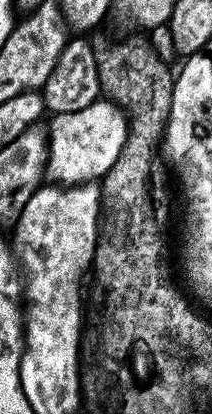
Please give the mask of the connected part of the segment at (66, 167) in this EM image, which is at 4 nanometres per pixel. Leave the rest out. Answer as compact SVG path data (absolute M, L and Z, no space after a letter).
M99 100L88 104L88 108L80 108L80 112L56 114L49 120L49 158L45 173L63 186L76 186L105 178L126 143L128 118L122 107L109 100Z

